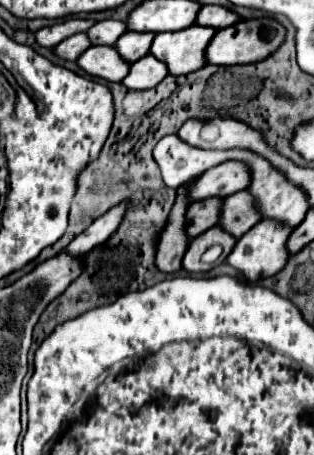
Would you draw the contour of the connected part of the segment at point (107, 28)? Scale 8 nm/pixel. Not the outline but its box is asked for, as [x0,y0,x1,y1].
[87,20,125,46]

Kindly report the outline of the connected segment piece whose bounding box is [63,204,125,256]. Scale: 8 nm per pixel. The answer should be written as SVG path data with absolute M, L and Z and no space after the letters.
M119 204L119 206L111 208L107 214L97 218L85 232L81 232L69 246L65 246L63 252L71 254L71 256L83 256L93 246L103 244L117 230L123 214L125 214L125 204Z

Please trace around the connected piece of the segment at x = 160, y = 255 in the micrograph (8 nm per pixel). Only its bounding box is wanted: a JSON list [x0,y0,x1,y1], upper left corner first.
[155,184,189,274]

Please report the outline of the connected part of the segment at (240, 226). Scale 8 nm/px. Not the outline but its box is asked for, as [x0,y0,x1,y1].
[219,190,259,238]

